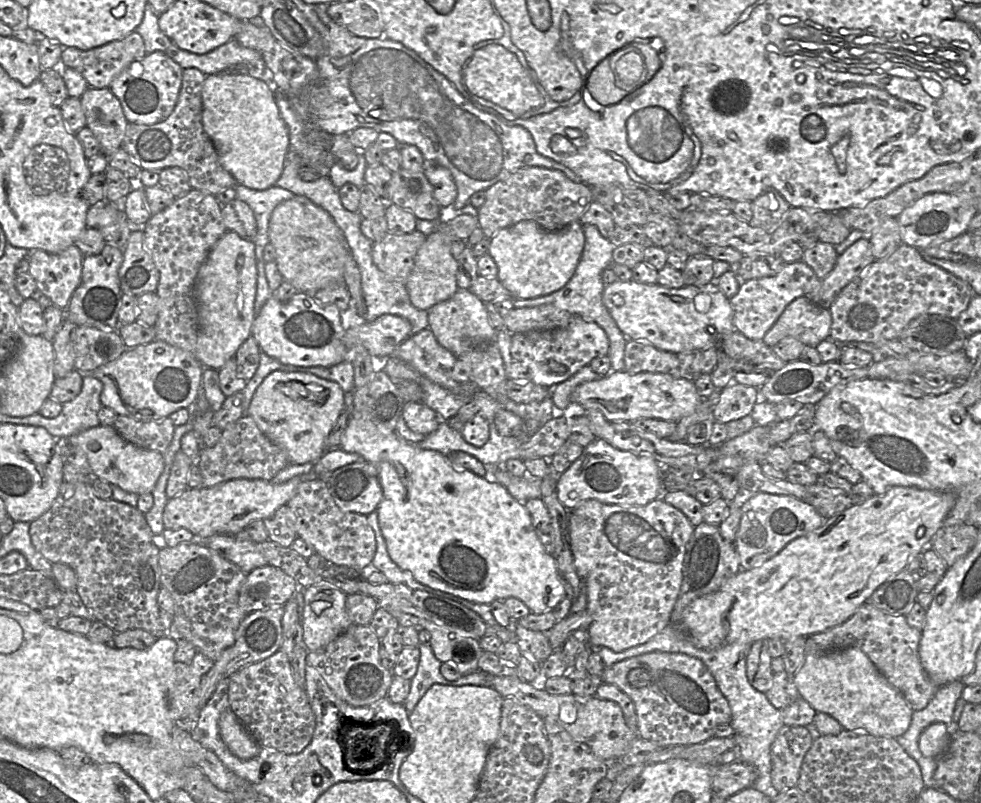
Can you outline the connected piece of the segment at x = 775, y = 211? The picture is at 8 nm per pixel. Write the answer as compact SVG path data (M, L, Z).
M774 189L762 192L751 201L752 218L749 223L754 227L770 230L777 226L791 205Z

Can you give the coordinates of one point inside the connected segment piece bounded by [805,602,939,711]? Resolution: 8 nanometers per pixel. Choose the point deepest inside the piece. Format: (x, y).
(888, 640)

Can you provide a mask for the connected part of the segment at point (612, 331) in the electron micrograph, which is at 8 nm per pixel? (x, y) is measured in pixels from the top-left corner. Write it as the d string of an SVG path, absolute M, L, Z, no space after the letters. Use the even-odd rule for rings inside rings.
M583 224L583 231L585 236L584 249L576 270L567 284L560 290L545 296L530 299L513 297L513 305L515 308L524 308L552 304L559 309L568 311L572 315L579 315L587 321L597 323L603 328L609 339L608 356L611 361L612 371L622 371L624 370L625 345L629 338L626 338L619 329L603 303L603 291L605 285L602 281L602 272L606 267L612 267L613 250L616 246L609 239L604 238L598 228L594 225Z

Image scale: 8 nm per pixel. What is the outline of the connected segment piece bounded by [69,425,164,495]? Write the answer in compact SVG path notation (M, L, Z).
M98 425L69 437L85 453L93 476L117 485L126 492L141 495L152 492L164 470L162 453L143 449L123 439L113 426Z

